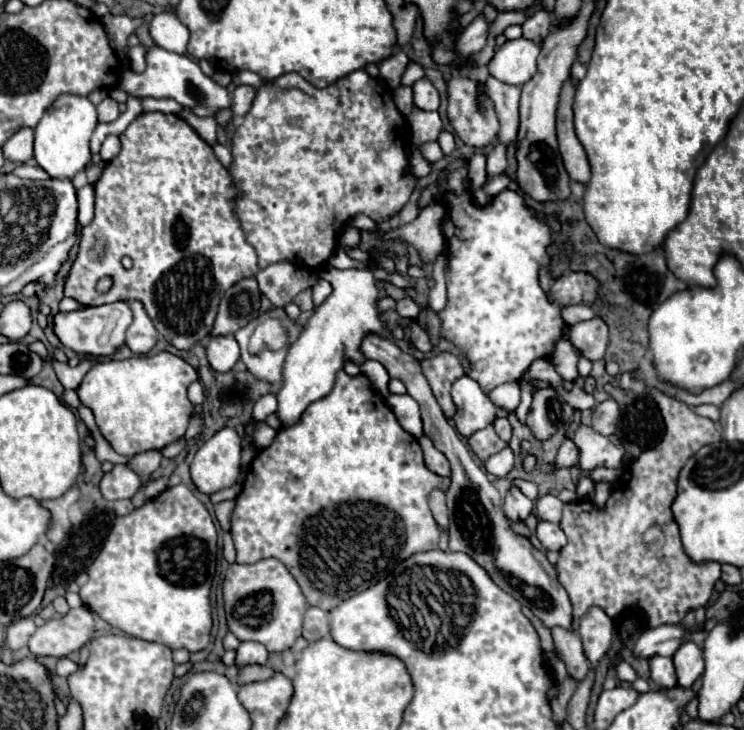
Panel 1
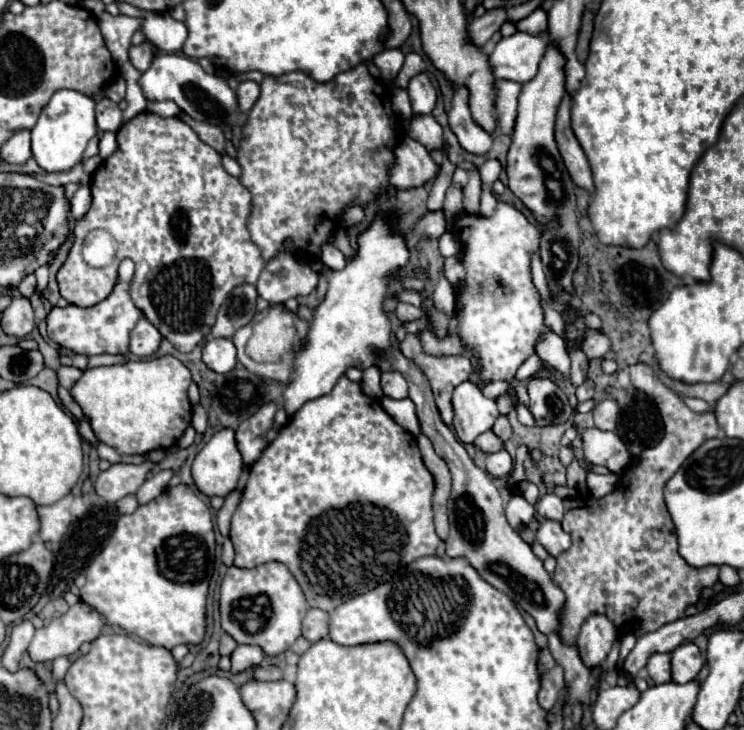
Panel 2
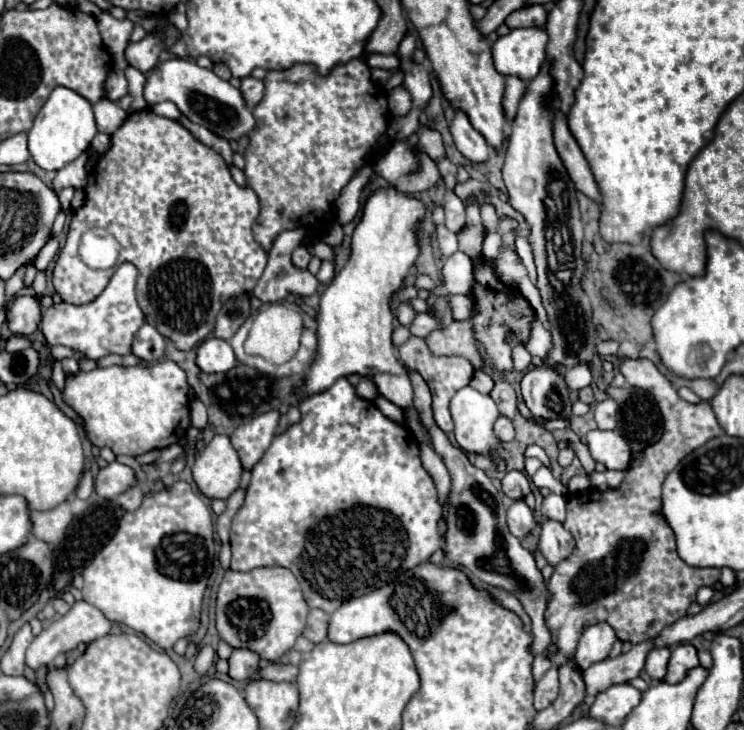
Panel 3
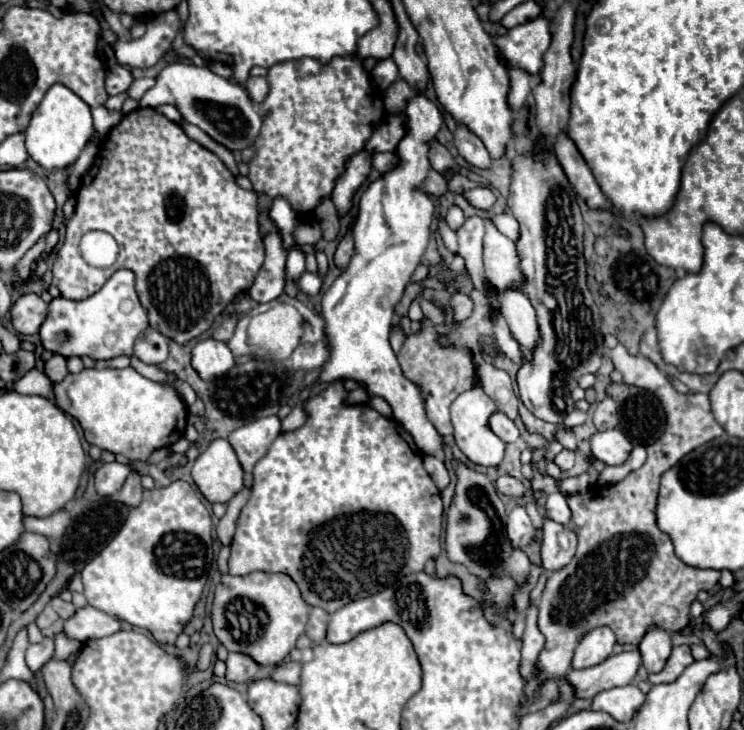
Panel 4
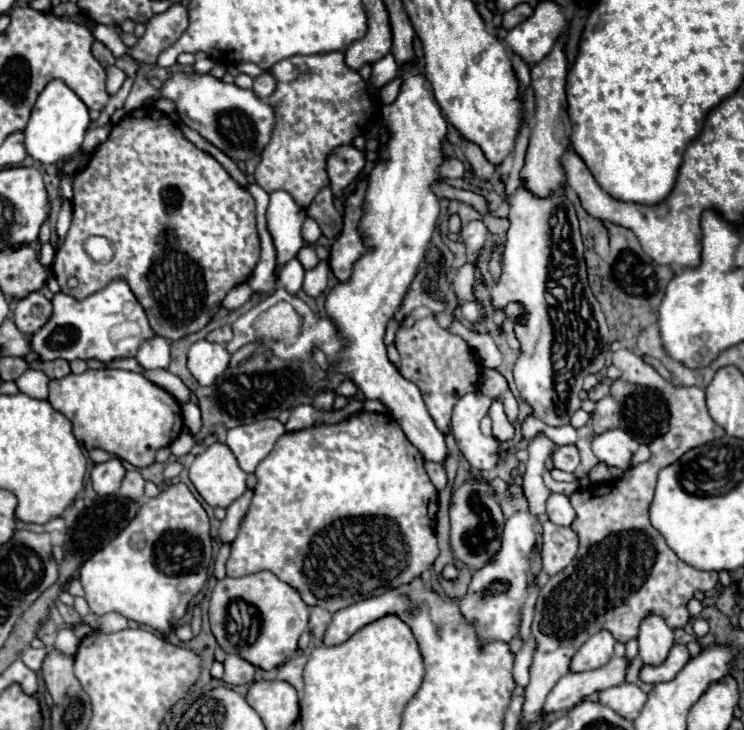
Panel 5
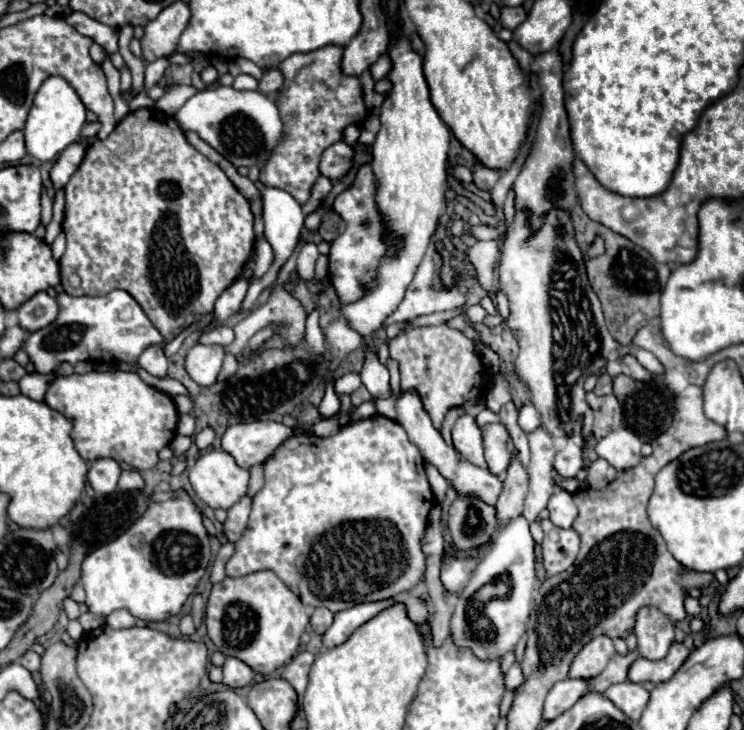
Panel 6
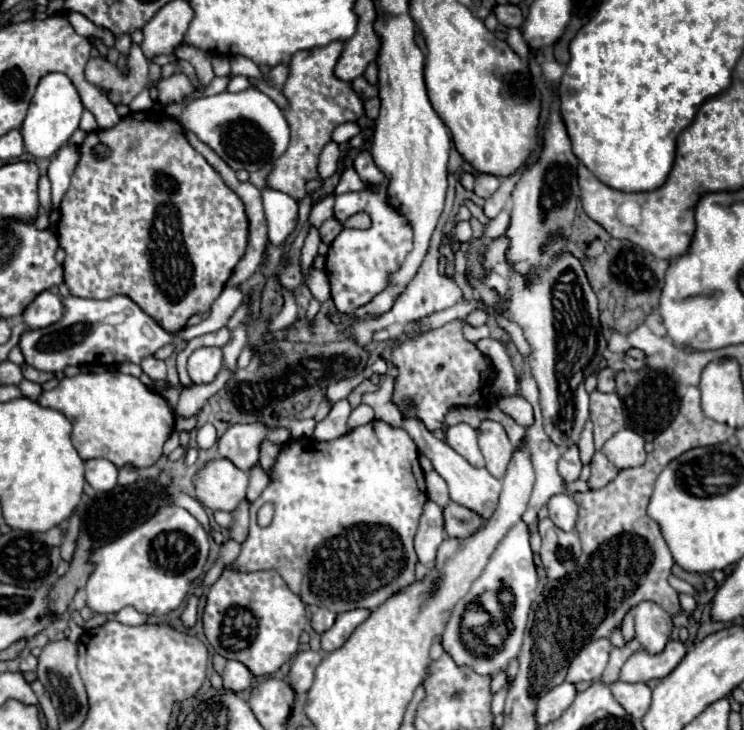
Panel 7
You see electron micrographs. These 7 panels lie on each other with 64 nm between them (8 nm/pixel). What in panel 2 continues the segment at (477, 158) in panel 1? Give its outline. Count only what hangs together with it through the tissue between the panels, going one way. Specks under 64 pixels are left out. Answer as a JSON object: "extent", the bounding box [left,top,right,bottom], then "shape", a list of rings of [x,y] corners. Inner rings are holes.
{"extent":[464,168,480,214],"shape":[[[478,168],[468,170],[468,184],[464,186],[464,210],[468,214],[478,214],[480,208],[480,174]]]}

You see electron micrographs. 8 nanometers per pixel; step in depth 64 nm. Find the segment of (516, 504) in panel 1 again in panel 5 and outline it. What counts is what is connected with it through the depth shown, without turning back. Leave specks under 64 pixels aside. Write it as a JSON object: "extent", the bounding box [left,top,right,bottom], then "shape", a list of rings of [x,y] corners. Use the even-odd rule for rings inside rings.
{"extent":[460,512,536,642],"shape":[[[514,512],[504,526],[502,534],[502,548],[498,554],[486,564],[484,568],[474,572],[474,578],[468,586],[468,594],[460,600],[460,610],[464,618],[476,620],[476,630],[486,640],[504,640],[510,642],[518,634],[518,622],[520,622],[520,610],[524,608],[526,596],[528,596],[528,552],[534,548],[536,534],[532,528],[532,518],[528,512]],[[494,582],[506,584],[504,592],[490,594],[490,586]]]}

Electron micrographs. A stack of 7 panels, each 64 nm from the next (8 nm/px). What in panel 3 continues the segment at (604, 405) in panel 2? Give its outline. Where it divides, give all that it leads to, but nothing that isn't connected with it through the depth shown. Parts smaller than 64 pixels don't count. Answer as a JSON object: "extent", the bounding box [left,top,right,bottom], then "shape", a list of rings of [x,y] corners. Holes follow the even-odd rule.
{"extent":[594,398,618,430],"shape":[[[606,398],[594,406],[594,418],[600,430],[614,430],[618,424],[618,404],[612,398]]]}

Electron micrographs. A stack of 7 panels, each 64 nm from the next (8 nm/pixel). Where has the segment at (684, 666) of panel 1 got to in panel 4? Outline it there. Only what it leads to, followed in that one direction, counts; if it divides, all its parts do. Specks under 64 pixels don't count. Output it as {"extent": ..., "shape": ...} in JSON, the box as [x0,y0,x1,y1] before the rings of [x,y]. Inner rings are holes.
{"extent":[650,644,694,684],"shape":[[[686,644],[676,646],[676,648],[672,648],[672,654],[670,654],[664,670],[658,674],[650,674],[650,682],[652,684],[674,682],[684,672],[684,668],[688,668],[692,662],[694,662],[694,658],[692,658],[690,646],[686,646]]]}

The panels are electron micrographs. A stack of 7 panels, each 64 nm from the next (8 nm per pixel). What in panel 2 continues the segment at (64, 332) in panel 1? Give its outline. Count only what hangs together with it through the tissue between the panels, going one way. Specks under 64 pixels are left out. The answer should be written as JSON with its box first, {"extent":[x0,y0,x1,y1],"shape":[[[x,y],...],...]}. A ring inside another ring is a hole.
{"extent":[46,260,140,356],"shape":[[[124,260],[120,264],[120,280],[114,288],[114,292],[102,300],[96,306],[90,308],[80,308],[80,306],[68,306],[68,308],[52,308],[46,322],[48,322],[48,336],[58,342],[62,348],[68,348],[76,354],[84,356],[94,356],[94,354],[124,354],[128,352],[128,342],[130,342],[130,330],[140,318],[140,310],[132,304],[128,288],[130,280],[134,274],[134,264],[132,260]]]}

